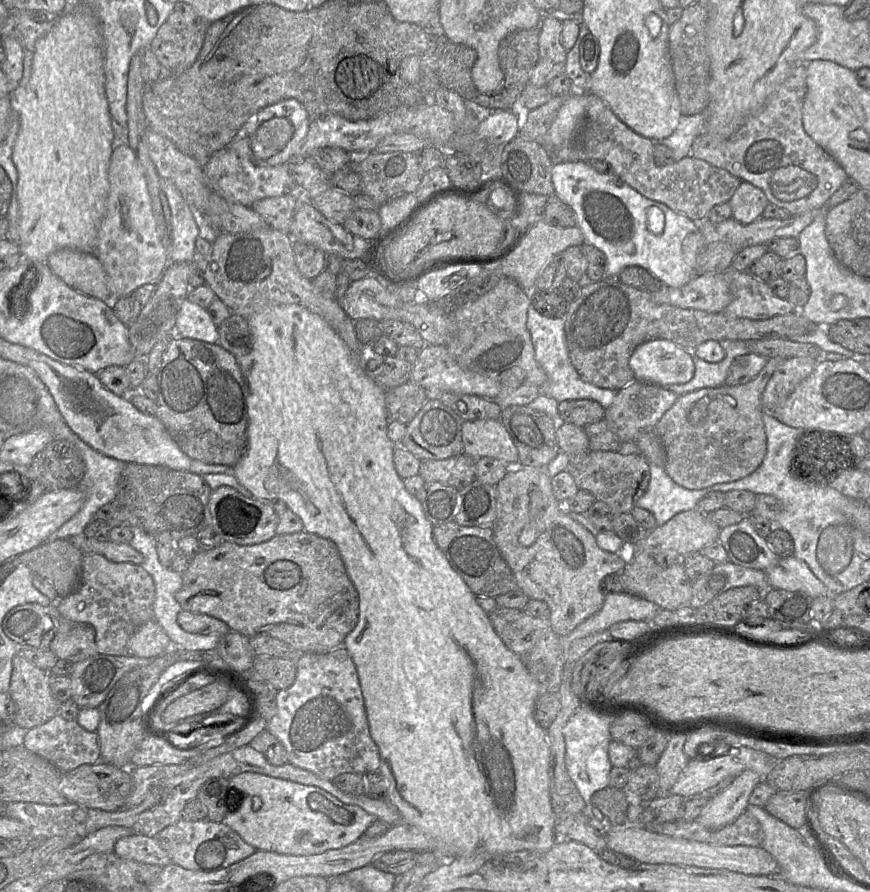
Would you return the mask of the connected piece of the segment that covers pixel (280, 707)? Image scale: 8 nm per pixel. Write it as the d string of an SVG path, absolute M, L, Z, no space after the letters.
M339 647L327 653L304 653L294 661L296 679L289 688L276 692L277 712L266 729L284 745L288 763L329 781L345 773L366 775L380 770L380 752L370 736L357 669L348 651Z

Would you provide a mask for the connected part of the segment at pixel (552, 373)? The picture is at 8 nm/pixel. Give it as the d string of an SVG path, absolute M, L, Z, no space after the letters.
M531 305L528 307L526 326L531 335L535 358L547 375L547 382L542 388L542 392L558 402L574 399L594 400L606 409L612 403L618 390L597 387L580 377L569 359L565 344L564 323L564 315L560 317L544 316Z

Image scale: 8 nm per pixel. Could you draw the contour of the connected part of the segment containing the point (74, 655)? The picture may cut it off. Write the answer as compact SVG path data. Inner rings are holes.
M60 616L58 630L50 644L58 659L72 664L97 654L95 630L90 624L79 623Z

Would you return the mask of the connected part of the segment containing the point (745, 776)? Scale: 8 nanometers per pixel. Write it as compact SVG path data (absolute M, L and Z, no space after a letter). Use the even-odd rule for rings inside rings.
M743 771L728 788L709 799L695 821L709 830L719 830L733 823L746 811L750 794L761 781L758 773Z

